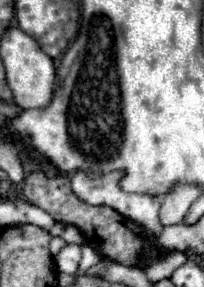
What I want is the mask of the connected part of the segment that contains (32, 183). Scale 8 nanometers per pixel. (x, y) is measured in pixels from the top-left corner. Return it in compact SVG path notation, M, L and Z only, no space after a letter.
M32 172L24 178L24 190L22 194L26 196L26 200L38 208L42 208L44 212L48 212L56 222L64 222L64 224L74 224L76 228L80 228L86 236L86 242L102 256L102 258L110 258L116 260L118 264L124 266L136 266L140 264L140 250L142 250L142 242L144 242L144 232L138 224L134 224L132 220L120 216L116 210L108 208L108 206L90 206L80 202L72 188L70 188L70 178L64 174L56 174L54 178L48 178L44 172Z

